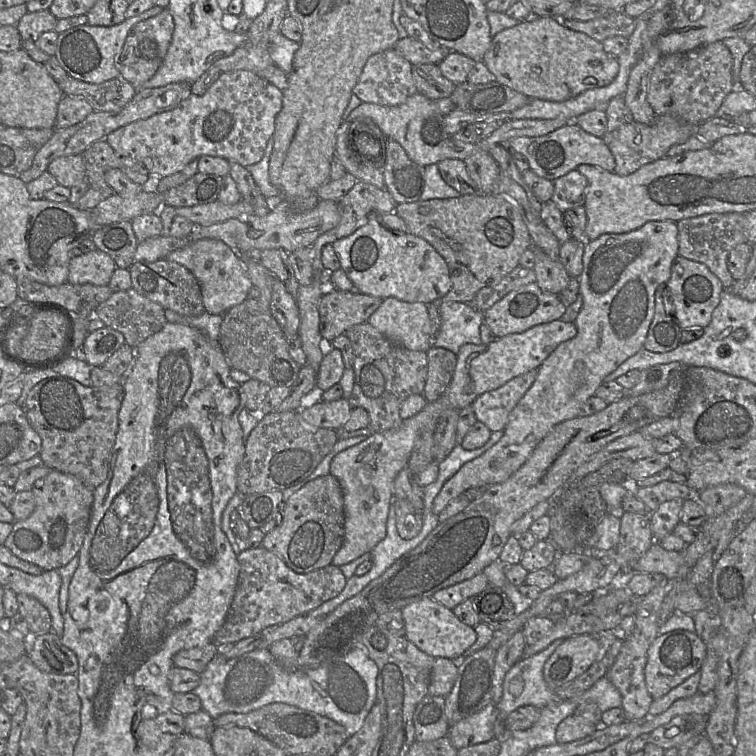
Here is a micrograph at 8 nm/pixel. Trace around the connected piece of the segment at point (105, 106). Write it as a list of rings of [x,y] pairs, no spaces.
[[[68,75],[59,87],[65,96],[85,99],[94,111],[115,112],[127,105],[136,93],[135,87],[121,78],[90,84]]]

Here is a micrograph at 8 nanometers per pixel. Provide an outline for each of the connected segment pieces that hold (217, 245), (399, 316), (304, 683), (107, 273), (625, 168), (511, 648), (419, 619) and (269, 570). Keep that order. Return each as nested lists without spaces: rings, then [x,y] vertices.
[[[206,238],[170,252],[165,259],[179,263],[192,272],[199,282],[206,311],[223,315],[249,298],[249,291],[254,287],[247,273],[247,262],[238,252],[221,240]]]
[[[387,297],[368,322],[386,338],[409,350],[426,353],[434,347],[433,325],[426,303]]]
[[[360,647],[319,666],[304,669],[286,668],[276,661],[268,649],[256,649],[231,659],[217,654],[200,674],[200,684],[193,693],[200,698],[202,710],[214,720],[226,713],[248,713],[272,703],[285,703],[325,716],[342,725],[349,735],[353,735],[361,729],[376,703],[377,674],[376,663]]]
[[[98,249],[89,250],[70,260],[67,283],[108,285],[116,268],[114,260],[108,254]]]
[[[623,95],[611,99],[604,112],[607,116],[607,130],[602,139],[615,158],[614,173],[620,176],[629,175],[643,165],[667,156],[671,148],[685,142],[696,133],[697,125],[669,115],[657,116],[655,122],[650,125],[635,121]]]
[[[521,631],[514,634],[495,654],[493,679],[493,705],[498,708],[504,691],[504,678],[507,672],[524,656],[528,647]]]
[[[432,598],[409,604],[400,612],[404,620],[405,637],[421,651],[434,658],[463,660],[466,652],[477,640],[477,634],[473,627],[461,622],[452,609]]]
[[[262,547],[241,551],[237,554],[237,560],[240,565],[237,588],[226,620],[214,636],[214,642],[218,645],[236,643],[267,627],[309,614],[338,596],[347,583],[340,567],[333,564],[306,574],[297,573],[277,555]]]

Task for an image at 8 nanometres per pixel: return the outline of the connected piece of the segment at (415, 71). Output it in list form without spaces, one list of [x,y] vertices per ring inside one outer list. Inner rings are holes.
[[[437,64],[412,65],[412,75],[419,93],[430,100],[448,98],[455,84],[445,78]]]

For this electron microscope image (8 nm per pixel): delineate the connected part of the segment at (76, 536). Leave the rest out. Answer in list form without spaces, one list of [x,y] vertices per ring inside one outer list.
[[[52,470],[48,475],[39,479],[31,491],[35,497],[35,510],[27,519],[16,520],[12,523],[12,530],[4,546],[15,556],[44,570],[58,570],[76,558],[82,547],[91,517],[93,488],[86,486],[72,474]]]

